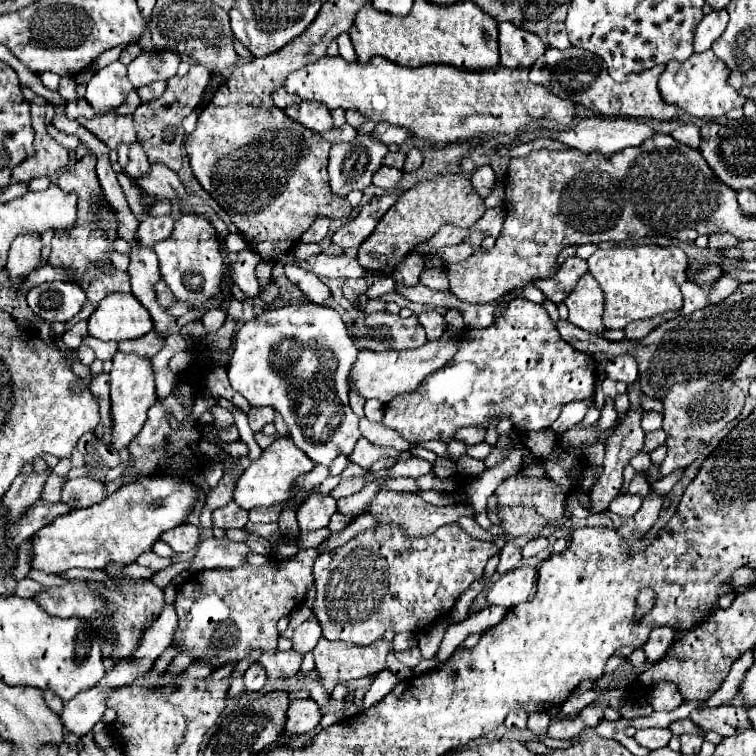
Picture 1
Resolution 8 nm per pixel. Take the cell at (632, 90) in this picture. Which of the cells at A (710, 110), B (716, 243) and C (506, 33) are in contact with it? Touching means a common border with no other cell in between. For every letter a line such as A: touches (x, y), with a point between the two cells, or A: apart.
A: touches (660, 94)
B: apart
C: touches (538, 58)

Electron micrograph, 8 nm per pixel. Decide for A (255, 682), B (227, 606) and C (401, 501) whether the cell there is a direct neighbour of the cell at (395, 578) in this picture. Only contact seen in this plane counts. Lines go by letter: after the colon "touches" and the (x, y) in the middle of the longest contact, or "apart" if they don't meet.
A: apart
B: touches (353, 537)
C: touches (417, 537)

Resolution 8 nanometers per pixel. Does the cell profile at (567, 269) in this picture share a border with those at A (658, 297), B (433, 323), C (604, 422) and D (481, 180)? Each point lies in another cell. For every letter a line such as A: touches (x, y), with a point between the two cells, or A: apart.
A: touches (587, 268)
B: apart
C: apart
D: apart

